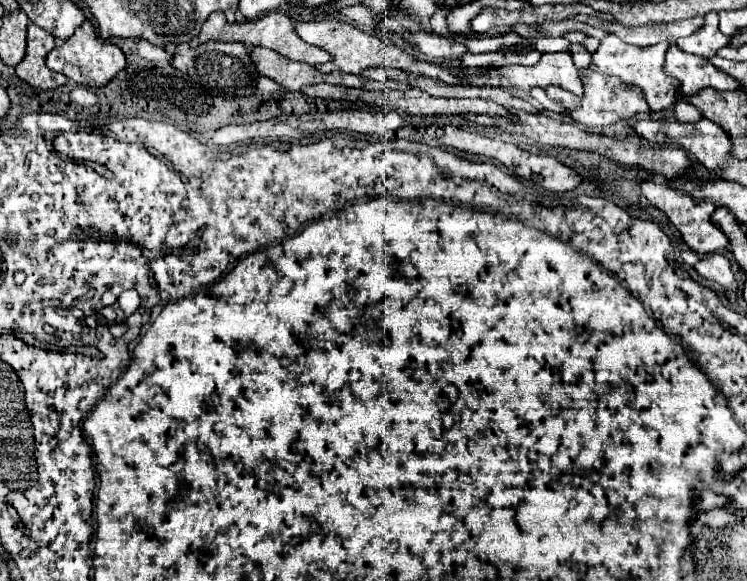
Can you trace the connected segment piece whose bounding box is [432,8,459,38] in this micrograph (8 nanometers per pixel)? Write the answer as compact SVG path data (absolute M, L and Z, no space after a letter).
M438 8L438 12L432 16L432 32L434 34L447 38L459 36L446 28L446 14L450 11L451 8Z

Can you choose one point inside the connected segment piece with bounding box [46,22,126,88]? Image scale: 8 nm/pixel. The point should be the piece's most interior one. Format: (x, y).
(84, 57)

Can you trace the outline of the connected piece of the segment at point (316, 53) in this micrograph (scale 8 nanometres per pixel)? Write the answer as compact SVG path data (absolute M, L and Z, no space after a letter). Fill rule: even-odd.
M214 12L210 16L210 20L206 20L202 24L202 32L200 32L200 42L208 42L208 40L220 40L220 42L246 42L252 46L264 46L270 50L276 50L278 54L296 60L296 62L308 62L308 64L326 64L330 62L330 52L320 50L318 46L306 44L298 34L294 34L294 20L290 20L286 14L280 12L270 12L258 20L250 20L244 24L228 24L222 12Z

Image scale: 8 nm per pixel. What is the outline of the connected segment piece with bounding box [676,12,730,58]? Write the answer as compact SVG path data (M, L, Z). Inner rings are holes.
M710 12L706 14L704 18L704 26L694 32L689 37L682 37L676 41L679 48L687 53L694 54L696 56L702 56L702 58L710 58L714 56L722 46L726 46L730 42L730 38L726 38L720 30L718 30L718 14Z

